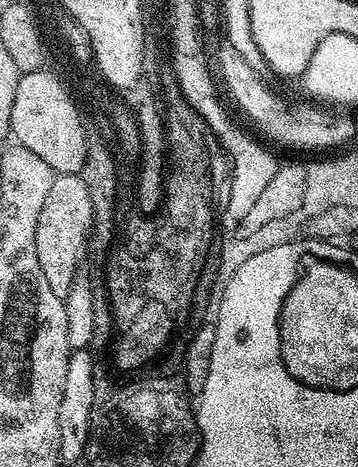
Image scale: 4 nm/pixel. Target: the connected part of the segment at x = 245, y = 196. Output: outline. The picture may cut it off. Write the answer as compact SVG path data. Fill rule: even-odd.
M185 55L185 59L181 59L181 67L177 67L177 71L181 71L181 86L185 88L185 98L190 101L191 109L195 109L195 113L199 113L199 117L203 117L205 124L209 126L212 138L221 142L223 150L229 154L229 159L233 162L233 180L229 183L229 200L225 203L225 212L220 212L219 223L229 229L235 229L239 225L239 221L243 221L243 217L247 217L247 213L251 210L251 205L255 205L255 200L263 194L263 189L267 189L267 185L271 185L271 181L275 177L279 166L279 160L268 151L268 146L264 142L260 142L257 147L249 147L249 143L245 143L246 132L240 127L238 120L230 115L226 105L221 104L221 99L217 96L217 87L213 84L213 74L211 67L201 67L201 63L206 59L202 56L199 59L189 59L189 55Z

